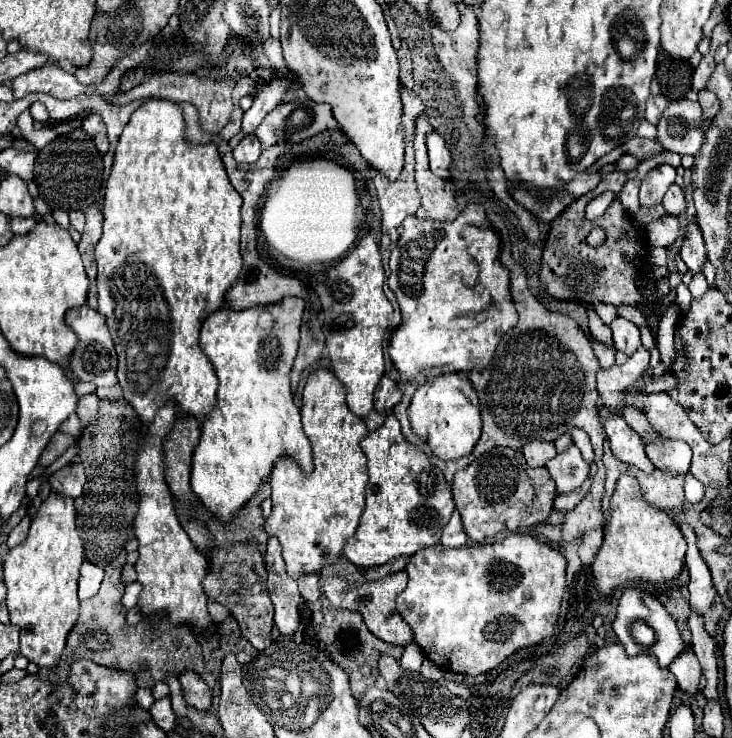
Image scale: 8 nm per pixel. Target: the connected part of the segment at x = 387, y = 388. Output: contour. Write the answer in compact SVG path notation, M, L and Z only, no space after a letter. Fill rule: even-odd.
M382 376L382 380L374 390L374 410L376 412L392 410L400 402L400 398L402 398L402 392L398 390L396 382L390 380L388 376Z

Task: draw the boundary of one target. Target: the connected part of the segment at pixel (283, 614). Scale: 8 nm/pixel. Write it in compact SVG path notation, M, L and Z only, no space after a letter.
M270 536L266 548L266 570L268 570L268 590L274 604L274 624L284 636L292 636L298 630L300 614L298 604L302 600L298 586L286 574L286 566L282 560L282 546L278 538Z

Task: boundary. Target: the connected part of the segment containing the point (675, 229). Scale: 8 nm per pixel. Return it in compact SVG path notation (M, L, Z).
M662 216L646 226L650 246L670 246L674 240L682 238L682 226L676 216Z

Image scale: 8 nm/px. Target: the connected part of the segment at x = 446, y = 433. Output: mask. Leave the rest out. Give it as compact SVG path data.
M440 374L418 386L408 408L408 418L412 430L426 440L432 454L440 460L456 460L468 456L482 434L476 390L460 374Z

